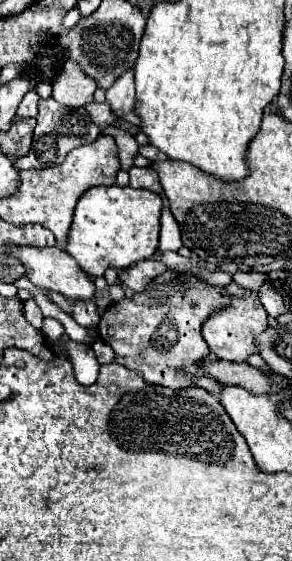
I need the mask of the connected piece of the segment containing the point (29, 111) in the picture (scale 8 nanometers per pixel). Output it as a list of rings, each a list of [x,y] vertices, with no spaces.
[[[31,90],[31,92],[23,98],[23,102],[19,104],[17,114],[19,114],[19,116],[35,118],[35,116],[37,116],[37,104],[39,104],[39,100],[41,100],[41,96],[37,94],[37,90]]]

